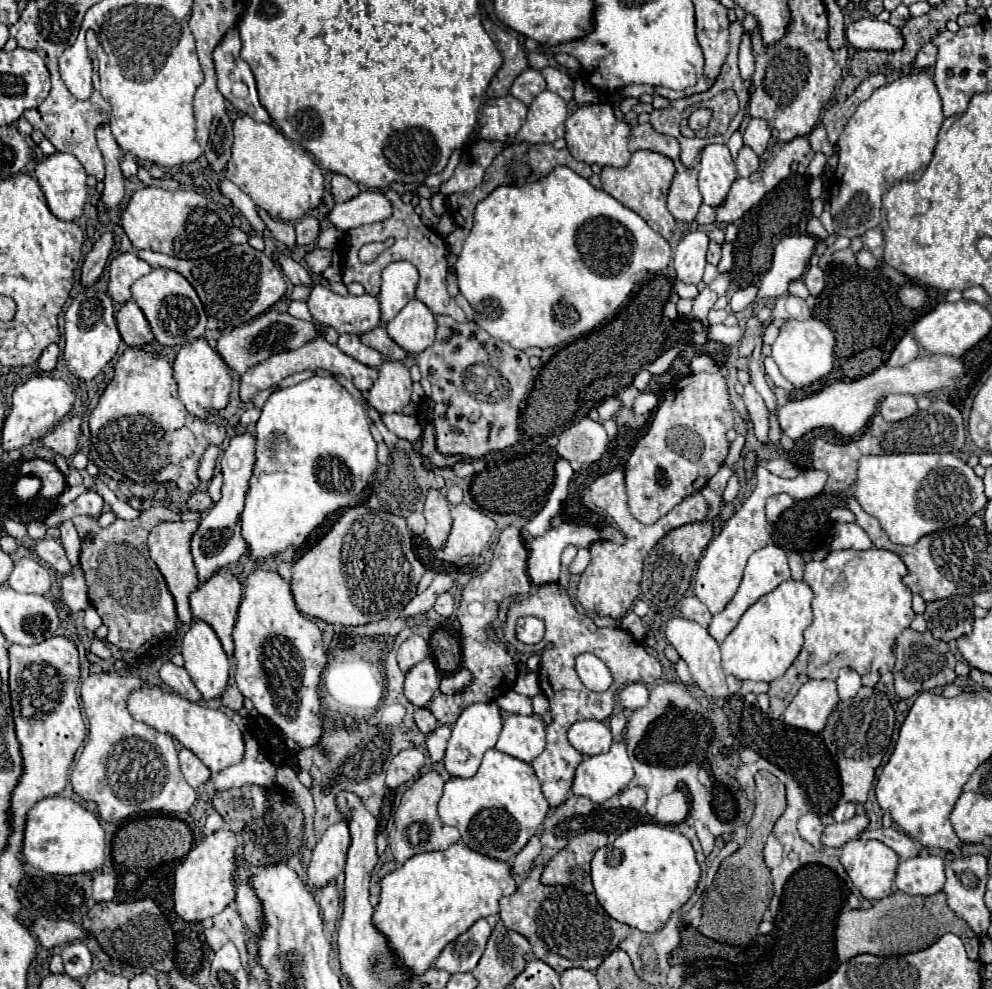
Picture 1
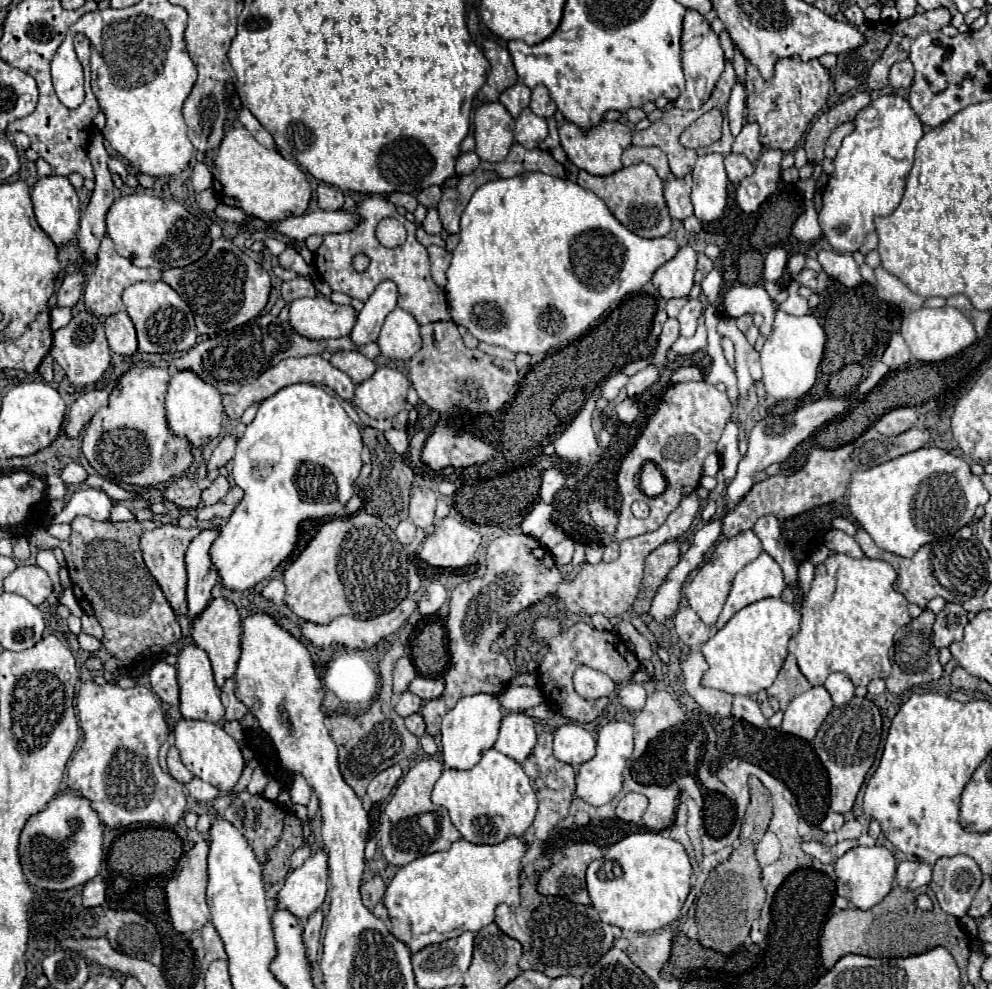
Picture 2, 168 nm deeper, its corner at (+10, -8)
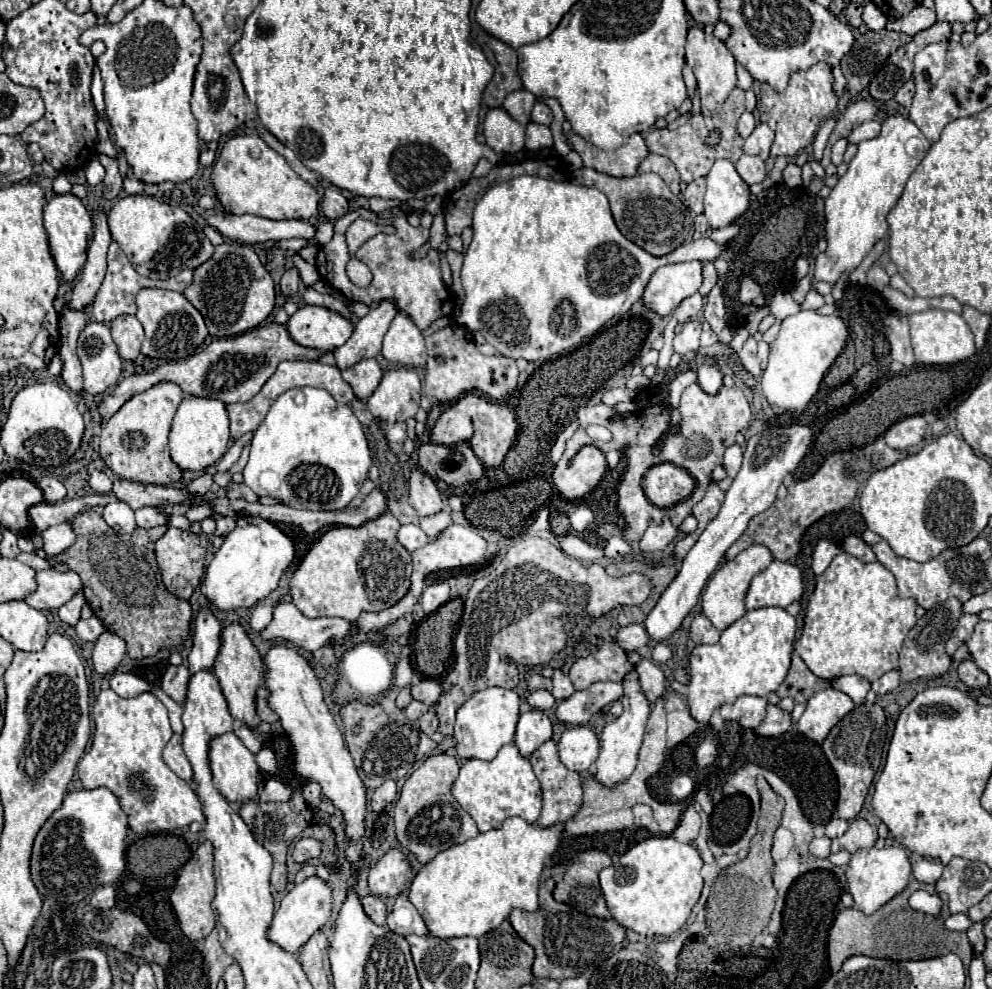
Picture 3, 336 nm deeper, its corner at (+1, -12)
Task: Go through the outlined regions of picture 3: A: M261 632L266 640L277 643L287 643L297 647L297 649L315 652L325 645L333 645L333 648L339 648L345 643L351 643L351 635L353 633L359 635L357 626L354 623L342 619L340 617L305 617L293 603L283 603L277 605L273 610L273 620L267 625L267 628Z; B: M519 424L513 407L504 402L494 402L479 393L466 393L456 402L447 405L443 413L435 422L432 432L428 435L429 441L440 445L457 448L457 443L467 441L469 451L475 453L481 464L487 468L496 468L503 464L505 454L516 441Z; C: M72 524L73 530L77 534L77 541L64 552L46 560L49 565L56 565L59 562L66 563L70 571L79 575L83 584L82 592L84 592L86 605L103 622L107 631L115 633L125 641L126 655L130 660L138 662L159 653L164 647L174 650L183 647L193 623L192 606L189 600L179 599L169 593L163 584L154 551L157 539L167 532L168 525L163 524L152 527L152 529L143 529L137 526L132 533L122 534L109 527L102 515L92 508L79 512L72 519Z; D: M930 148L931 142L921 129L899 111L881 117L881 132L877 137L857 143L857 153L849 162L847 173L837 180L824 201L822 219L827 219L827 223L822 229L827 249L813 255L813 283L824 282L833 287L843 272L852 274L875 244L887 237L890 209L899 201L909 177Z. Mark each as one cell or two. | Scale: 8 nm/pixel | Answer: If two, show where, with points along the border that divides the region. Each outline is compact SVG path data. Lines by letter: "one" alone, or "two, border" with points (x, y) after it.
A: one
B: one
C: one
D: one

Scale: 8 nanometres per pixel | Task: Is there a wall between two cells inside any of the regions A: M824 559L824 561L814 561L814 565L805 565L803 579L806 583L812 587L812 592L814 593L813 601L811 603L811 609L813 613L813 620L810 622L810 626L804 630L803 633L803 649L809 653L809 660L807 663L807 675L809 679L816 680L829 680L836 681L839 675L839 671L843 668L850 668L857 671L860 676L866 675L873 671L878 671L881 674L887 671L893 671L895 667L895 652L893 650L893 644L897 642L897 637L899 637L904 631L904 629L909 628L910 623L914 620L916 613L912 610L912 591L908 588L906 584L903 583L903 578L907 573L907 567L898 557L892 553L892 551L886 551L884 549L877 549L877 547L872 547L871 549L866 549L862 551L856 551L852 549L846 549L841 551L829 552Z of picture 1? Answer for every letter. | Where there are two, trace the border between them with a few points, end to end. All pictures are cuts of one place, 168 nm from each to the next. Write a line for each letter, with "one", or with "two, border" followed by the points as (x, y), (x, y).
A: one

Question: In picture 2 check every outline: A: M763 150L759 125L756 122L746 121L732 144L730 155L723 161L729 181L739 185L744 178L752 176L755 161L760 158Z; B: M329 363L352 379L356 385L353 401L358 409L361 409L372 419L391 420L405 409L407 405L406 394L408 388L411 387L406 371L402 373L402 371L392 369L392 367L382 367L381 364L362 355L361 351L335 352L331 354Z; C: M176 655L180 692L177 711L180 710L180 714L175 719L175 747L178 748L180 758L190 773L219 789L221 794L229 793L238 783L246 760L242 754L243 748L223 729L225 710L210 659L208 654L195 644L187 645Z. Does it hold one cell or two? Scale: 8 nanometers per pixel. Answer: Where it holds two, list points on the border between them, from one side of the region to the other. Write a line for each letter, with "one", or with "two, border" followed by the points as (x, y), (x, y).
A: two, border (730, 152), (744, 154), (754, 164)
B: two, border (378, 364), (375, 371), (356, 386)
C: two, border (179, 717), (200, 720), (221, 723)

